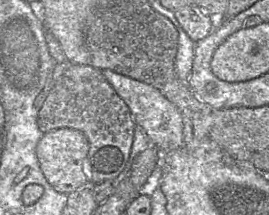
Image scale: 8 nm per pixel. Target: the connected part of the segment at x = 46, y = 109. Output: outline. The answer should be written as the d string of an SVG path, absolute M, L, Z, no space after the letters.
M101 73L87 79L71 79L62 75L53 80L38 112L37 124L43 133L71 128L86 136L89 150L83 163L83 171L89 185L105 181L116 182L124 171L133 144L135 123L128 106Z

